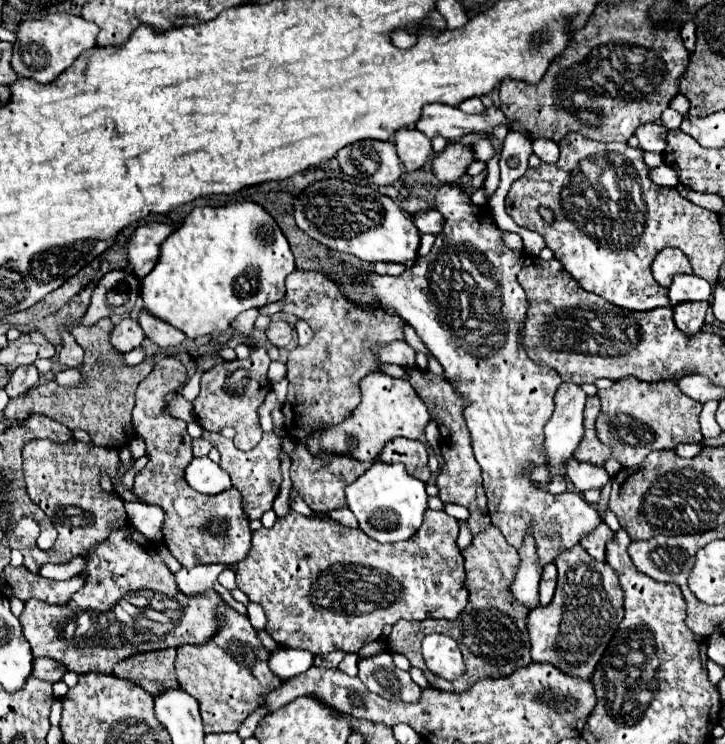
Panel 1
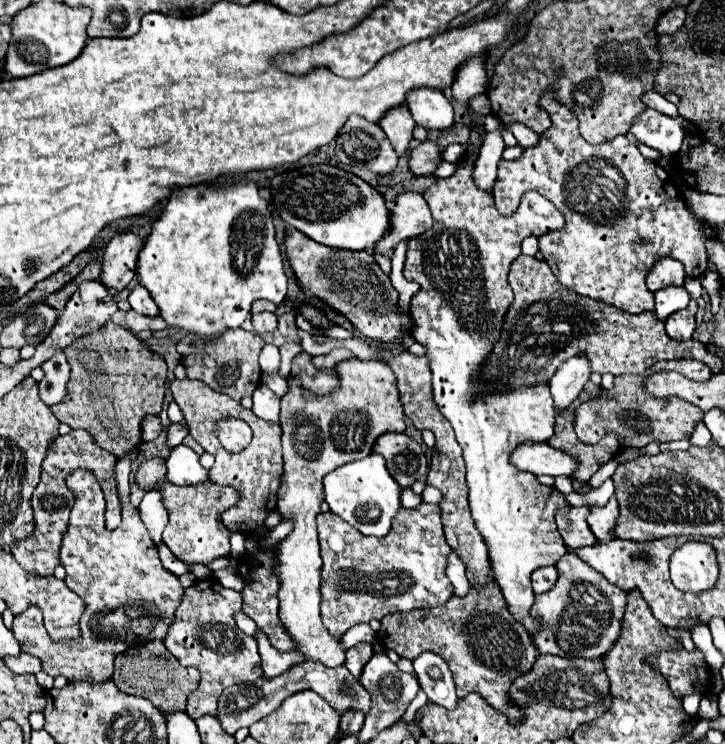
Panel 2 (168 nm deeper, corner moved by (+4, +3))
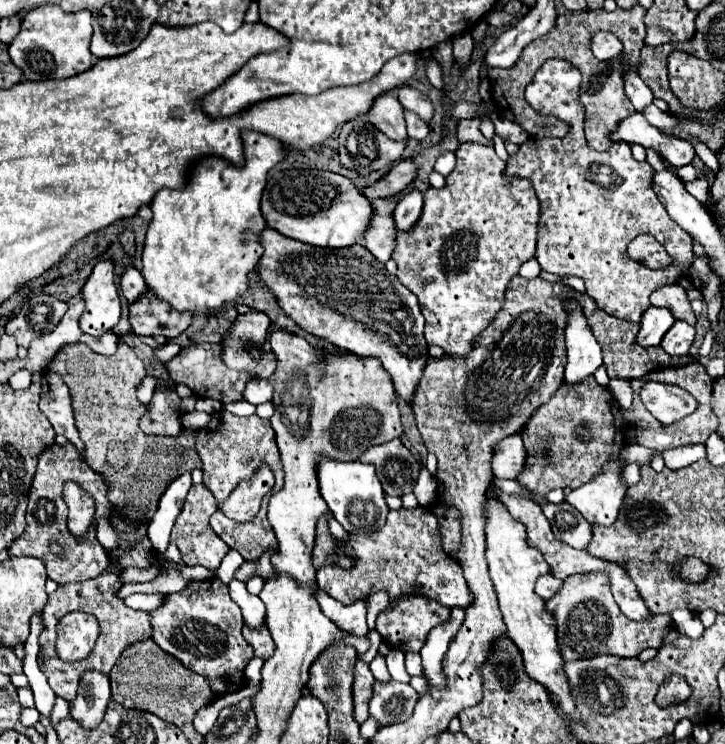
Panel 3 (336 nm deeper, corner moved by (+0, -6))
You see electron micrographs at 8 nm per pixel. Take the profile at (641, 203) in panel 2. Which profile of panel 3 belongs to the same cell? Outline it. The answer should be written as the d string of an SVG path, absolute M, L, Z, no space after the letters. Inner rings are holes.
M548 60L542 64L532 82L526 86L526 102L544 116L556 116L568 122L570 130L564 138L528 138L518 146L518 152L508 158L506 174L528 178L540 200L536 260L542 270L558 276L582 278L586 282L586 292L600 306L600 310L620 320L640 322L640 314L650 308L650 294L664 284L674 284L692 264L692 236L668 218L668 212L652 190L652 166L648 162L634 160L626 142L616 142L606 152L596 152L588 146L584 138L584 104L578 102L580 82L580 72L564 60ZM638 234L654 236L674 258L674 264L664 270L648 270L630 260L626 250L630 240Z

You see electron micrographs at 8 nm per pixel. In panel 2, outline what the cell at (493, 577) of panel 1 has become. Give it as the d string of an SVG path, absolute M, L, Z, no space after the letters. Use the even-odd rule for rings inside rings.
M492 571L488 573L484 587L470 587L464 597L454 595L448 605L414 609L408 613L390 613L380 623L382 627L376 635L384 649L392 649L400 657L406 657L410 661L414 661L424 651L438 653L448 663L454 675L458 697L466 697L468 693L476 691L492 707L506 713L512 723L520 721L522 713L518 711L518 707L510 707L508 687L516 677L532 669L538 653L524 625L520 625L520 621L512 617L508 605L504 603Z

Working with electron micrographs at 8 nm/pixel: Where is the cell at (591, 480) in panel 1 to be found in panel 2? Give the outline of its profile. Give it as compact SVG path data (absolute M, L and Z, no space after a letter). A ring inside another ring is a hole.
M548 443L520 445L512 455L512 463L522 471L530 471L534 475L552 475L552 477L556 475L572 477L580 465L574 461L572 455L550 447Z

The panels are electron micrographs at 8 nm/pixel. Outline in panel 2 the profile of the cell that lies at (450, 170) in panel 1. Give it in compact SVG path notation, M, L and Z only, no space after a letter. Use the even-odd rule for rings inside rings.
M432 141L420 143L410 153L410 171L414 175L434 175L440 163L442 163L442 149Z

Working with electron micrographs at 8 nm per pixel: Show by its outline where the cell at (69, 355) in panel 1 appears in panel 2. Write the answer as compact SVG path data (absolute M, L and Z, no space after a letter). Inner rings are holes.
M56 351L44 365L44 379L38 383L40 385L40 399L46 405L56 405L62 401L62 397L66 395L66 383L70 379L70 365L66 361L64 351Z

